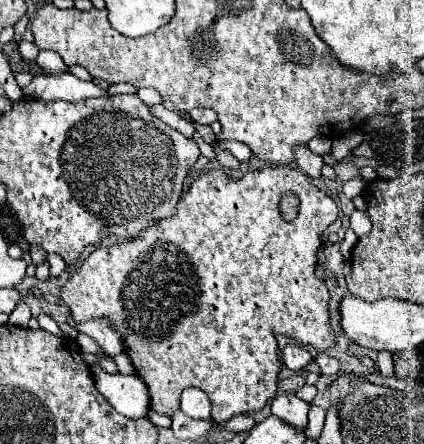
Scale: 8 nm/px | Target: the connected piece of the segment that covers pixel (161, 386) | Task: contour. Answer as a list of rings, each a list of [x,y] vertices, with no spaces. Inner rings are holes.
[[[266,165],[260,171],[252,171],[246,173],[240,179],[230,177],[224,169],[212,169],[200,177],[194,179],[194,183],[190,185],[190,189],[182,195],[182,199],[178,201],[176,213],[174,217],[166,217],[162,221],[156,221],[154,225],[150,225],[148,229],[144,229],[138,237],[134,237],[128,243],[122,245],[114,245],[114,247],[104,247],[104,249],[96,249],[92,251],[84,263],[80,265],[80,269],[76,273],[70,275],[68,283],[62,287],[62,301],[70,307],[72,311],[72,319],[76,323],[94,319],[94,317],[108,317],[114,327],[124,335],[124,347],[126,353],[130,355],[134,367],[136,367],[136,375],[142,377],[142,381],[148,385],[150,391],[150,409],[164,413],[164,415],[172,415],[178,409],[178,401],[180,401],[180,393],[186,387],[198,387],[202,389],[210,403],[212,403],[212,419],[214,423],[224,423],[236,415],[248,415],[248,413],[256,413],[262,411],[262,407],[276,395],[278,387],[278,373],[280,373],[280,357],[278,357],[278,343],[276,343],[276,333],[288,335],[292,339],[296,339],[302,345],[312,345],[316,349],[330,349],[334,347],[334,335],[330,333],[328,327],[328,289],[324,285],[322,279],[316,277],[314,273],[314,265],[316,265],[316,251],[320,249],[320,237],[322,233],[336,221],[338,217],[338,207],[334,203],[332,197],[328,197],[324,191],[320,191],[310,177],[306,177],[300,169],[294,169],[290,165]],[[292,191],[300,197],[300,213],[292,223],[286,223],[280,217],[278,211],[278,203],[282,193]]]

